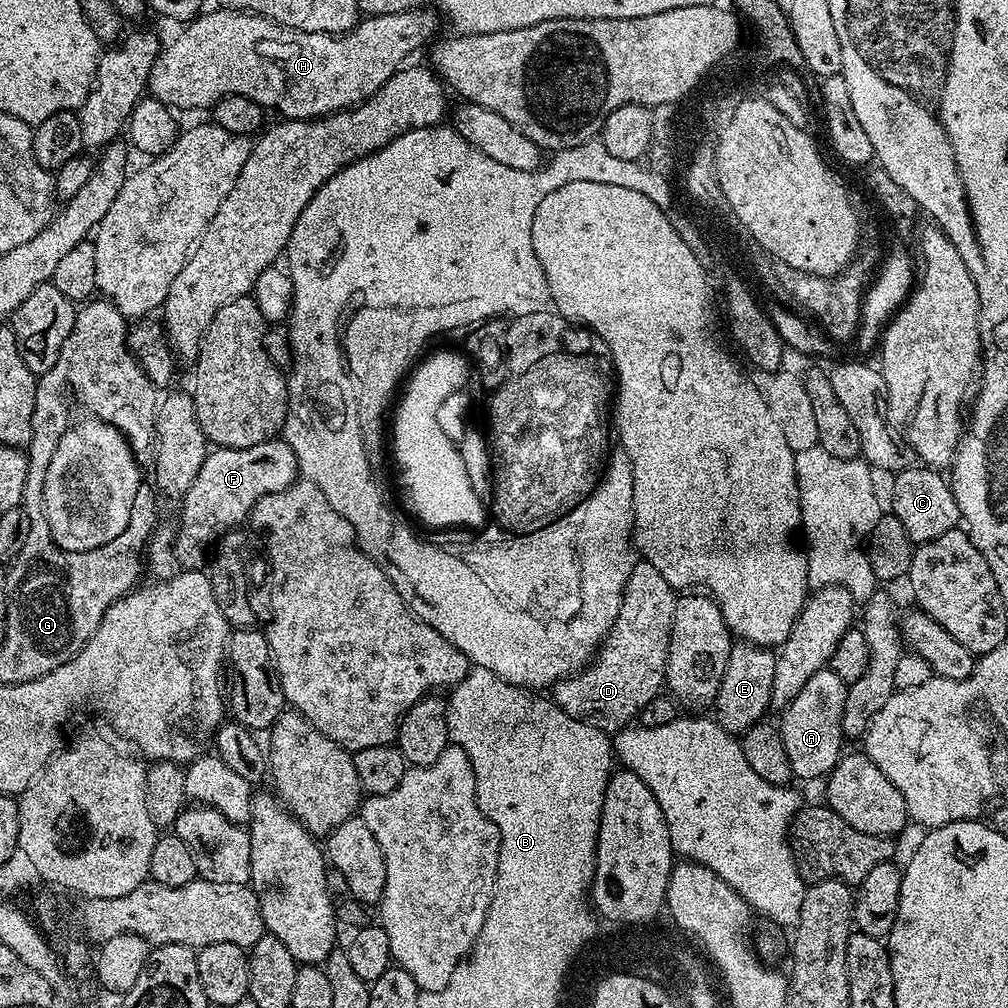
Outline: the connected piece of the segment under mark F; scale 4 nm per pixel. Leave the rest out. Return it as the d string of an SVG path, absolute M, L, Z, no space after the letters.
M273 438L249 448L213 447L205 455L190 490L182 498L184 506L180 510L180 529L176 528L174 532L174 545L182 568L184 570L203 569L209 563L210 549L220 537L227 532L239 529L240 523L251 517L252 507L259 500L266 498L268 494L278 494L278 490L286 490L290 485L295 484L299 471L300 467L294 450L283 438Z

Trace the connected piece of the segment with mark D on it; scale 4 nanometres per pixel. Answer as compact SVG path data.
M637 562L634 566L634 570L630 574L627 585L624 588L624 597L622 598L620 613L618 614L618 618L612 623L612 629L608 632L607 638L604 639L604 642L600 645L594 659L583 672L578 672L574 676L555 681L554 687L550 692L551 699L554 703L556 703L563 712L570 714L570 718L578 718L582 722L586 722L590 726L594 726L598 730L602 730L609 734L615 734L629 727L629 725L639 717L642 706L646 706L646 702L650 702L650 698L661 695L662 689L665 687L664 675L666 674L666 658L668 657L670 630L672 629L672 619L674 618L677 599L677 589L672 588L670 582L666 582L666 578L662 578L662 574L658 574L658 570L654 570L654 566L650 566L647 562Z

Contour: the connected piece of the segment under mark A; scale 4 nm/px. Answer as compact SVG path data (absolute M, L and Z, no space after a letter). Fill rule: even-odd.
M831 667L818 670L818 674L814 674L814 678L810 678L810 682L806 682L806 686L802 686L802 690L798 690L794 702L790 702L788 707L783 709L781 720L778 720L780 729L780 737L786 746L786 758L790 758L790 770L793 777L800 780L816 780L827 777L832 768L840 760L842 749L840 747L846 743L844 735L844 727L842 726L842 714L846 706L846 694L848 693L848 685L842 678L838 678L838 674L834 674Z

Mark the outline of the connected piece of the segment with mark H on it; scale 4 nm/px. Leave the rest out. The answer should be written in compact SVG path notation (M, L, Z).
M421 7L410 12L395 12L361 19L355 28L343 34L331 32L299 32L276 24L264 16L239 10L208 12L187 21L186 26L172 41L165 43L148 75L147 91L151 99L179 108L211 109L222 98L241 96L250 98L265 110L273 108L281 117L290 120L315 120L343 112L377 92L395 72L400 71L404 60L416 52L436 32L436 16Z

